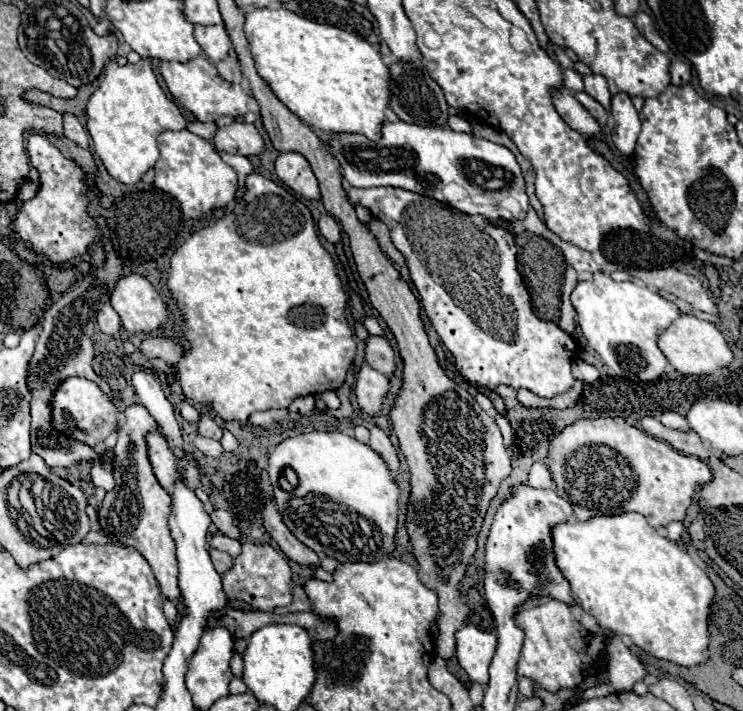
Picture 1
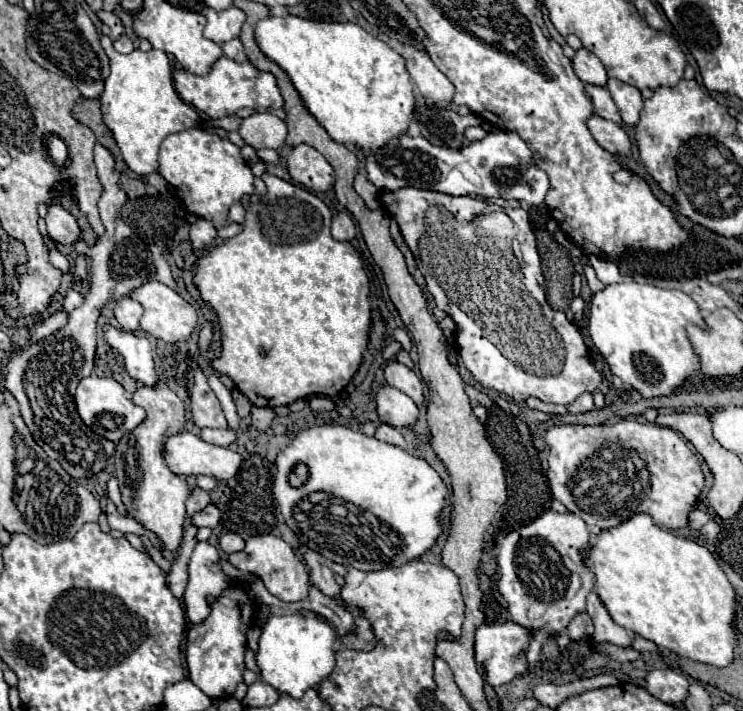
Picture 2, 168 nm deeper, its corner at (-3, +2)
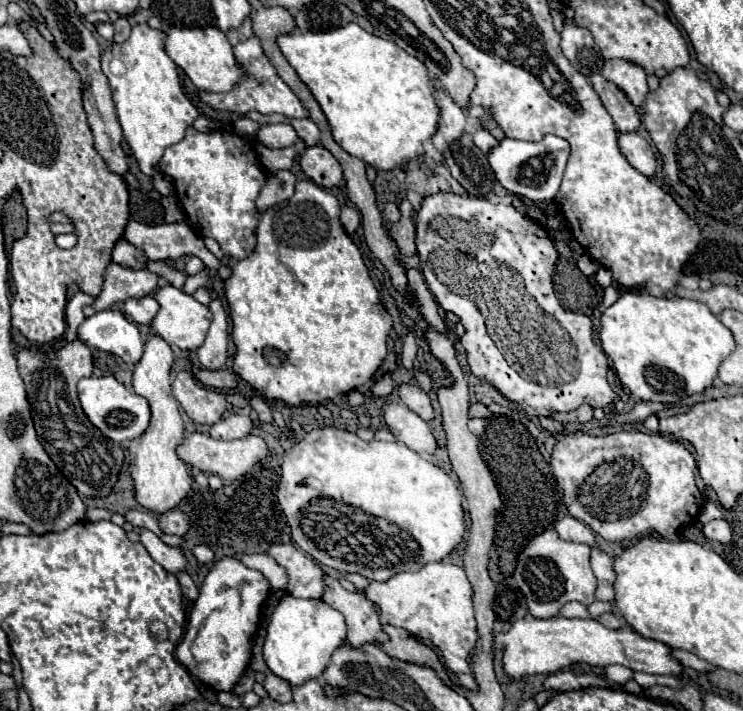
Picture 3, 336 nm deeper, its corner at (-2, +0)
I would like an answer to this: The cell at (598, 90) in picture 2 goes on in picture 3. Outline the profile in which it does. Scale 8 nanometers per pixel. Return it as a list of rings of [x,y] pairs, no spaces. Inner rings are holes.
[[[593,74],[591,84],[593,90],[599,94],[605,110],[611,114],[615,128],[619,132],[635,132],[641,124],[639,114],[635,118],[635,106],[623,96],[623,92],[619,92],[619,88],[615,88],[613,84],[607,84],[601,74]]]

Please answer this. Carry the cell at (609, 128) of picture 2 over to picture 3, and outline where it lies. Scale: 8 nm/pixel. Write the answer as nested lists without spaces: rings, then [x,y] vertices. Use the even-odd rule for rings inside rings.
[[[619,132],[617,136],[619,142],[619,150],[621,154],[627,158],[627,162],[639,170],[645,176],[653,176],[655,174],[655,156],[653,156],[653,148],[647,144],[645,138],[641,138],[635,132]]]

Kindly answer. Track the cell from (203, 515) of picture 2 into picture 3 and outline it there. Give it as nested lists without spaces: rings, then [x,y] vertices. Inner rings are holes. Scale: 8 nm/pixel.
[[[171,510],[171,512],[167,512],[167,516],[157,516],[157,520],[159,520],[159,526],[163,528],[163,532],[177,534],[177,536],[185,536],[191,526],[189,516],[181,510]]]

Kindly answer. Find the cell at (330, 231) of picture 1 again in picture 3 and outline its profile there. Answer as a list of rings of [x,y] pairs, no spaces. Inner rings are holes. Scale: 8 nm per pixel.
[[[351,206],[341,208],[341,226],[343,226],[343,230],[345,230],[347,234],[353,234],[353,232],[357,230],[359,222],[361,222],[359,210],[355,210],[355,208],[351,208]]]

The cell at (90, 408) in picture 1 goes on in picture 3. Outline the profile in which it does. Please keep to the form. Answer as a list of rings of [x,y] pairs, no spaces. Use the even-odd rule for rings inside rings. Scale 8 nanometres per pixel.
[[[89,376],[79,380],[77,384],[79,390],[79,402],[83,412],[87,414],[89,422],[99,428],[107,438],[111,438],[113,442],[125,442],[125,440],[133,440],[137,436],[141,436],[147,426],[149,426],[149,404],[145,398],[137,396],[135,392],[127,390],[119,380],[115,380],[113,376]]]

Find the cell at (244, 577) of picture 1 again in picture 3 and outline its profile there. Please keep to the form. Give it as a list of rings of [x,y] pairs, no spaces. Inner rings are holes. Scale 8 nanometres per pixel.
[[[271,544],[265,552],[271,556],[287,574],[287,592],[295,598],[321,598],[325,572],[293,544]]]

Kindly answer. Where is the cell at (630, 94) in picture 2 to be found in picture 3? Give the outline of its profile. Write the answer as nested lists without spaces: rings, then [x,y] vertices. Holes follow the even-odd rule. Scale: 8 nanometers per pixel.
[[[607,60],[603,66],[603,76],[615,84],[633,106],[641,106],[647,96],[647,82],[643,68],[635,64],[627,64],[625,60]]]

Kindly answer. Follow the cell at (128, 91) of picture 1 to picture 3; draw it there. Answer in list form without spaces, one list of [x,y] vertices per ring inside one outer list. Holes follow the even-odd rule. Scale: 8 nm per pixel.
[[[137,24],[133,26],[127,42],[107,46],[101,56],[103,74],[111,86],[123,138],[127,140],[145,176],[157,174],[157,164],[163,156],[163,150],[171,144],[177,144],[185,136],[187,126],[191,126],[199,116],[197,108],[181,88],[177,64],[161,48],[163,36],[165,34],[161,30],[153,30],[147,24]]]

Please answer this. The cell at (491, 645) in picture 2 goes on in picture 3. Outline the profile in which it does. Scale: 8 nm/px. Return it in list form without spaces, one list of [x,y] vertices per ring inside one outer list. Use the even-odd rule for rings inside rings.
[[[521,618],[507,632],[495,632],[493,640],[503,646],[503,670],[513,680],[523,680],[531,674],[555,674],[575,662],[591,666],[621,664],[633,672],[647,674],[679,674],[681,664],[671,658],[671,648],[657,640],[647,640],[633,632],[629,626],[609,630],[597,620],[567,620],[567,618]]]

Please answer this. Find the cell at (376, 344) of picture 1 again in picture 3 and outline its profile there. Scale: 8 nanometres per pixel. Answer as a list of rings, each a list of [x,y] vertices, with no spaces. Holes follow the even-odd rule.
[[[401,384],[397,388],[401,402],[411,408],[415,414],[419,414],[423,420],[431,420],[433,418],[433,408],[431,408],[431,400],[427,396],[427,392],[423,392],[419,386],[415,384]]]

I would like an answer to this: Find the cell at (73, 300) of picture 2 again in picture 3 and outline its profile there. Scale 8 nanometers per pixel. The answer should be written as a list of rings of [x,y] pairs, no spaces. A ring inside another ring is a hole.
[[[109,264],[103,292],[95,298],[91,306],[83,308],[83,314],[93,316],[95,312],[109,308],[113,302],[123,302],[127,298],[141,298],[153,294],[155,288],[157,288],[157,274],[149,270],[131,272],[127,268],[119,268],[117,264]]]

